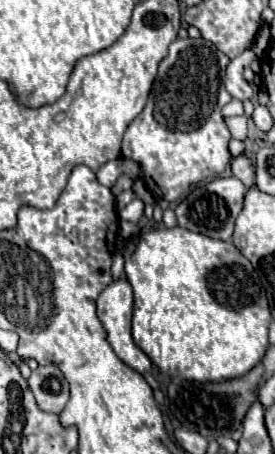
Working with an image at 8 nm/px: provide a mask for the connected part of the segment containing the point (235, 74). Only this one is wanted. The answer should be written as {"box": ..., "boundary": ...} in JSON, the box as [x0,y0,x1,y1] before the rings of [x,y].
{"box":[226,49,258,101],"boundary":[[[247,49],[238,55],[236,59],[232,59],[230,65],[228,65],[228,69],[226,69],[226,91],[232,97],[240,99],[240,101],[246,101],[246,99],[252,99],[254,97],[254,91],[246,83],[246,79],[243,77],[243,71],[255,59],[258,59],[255,53],[251,49]]]}

